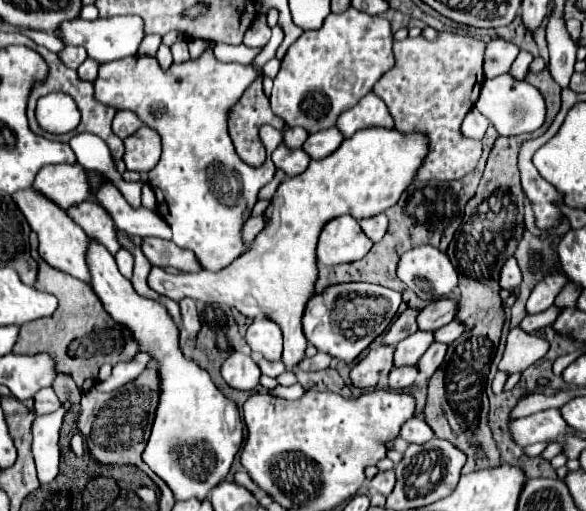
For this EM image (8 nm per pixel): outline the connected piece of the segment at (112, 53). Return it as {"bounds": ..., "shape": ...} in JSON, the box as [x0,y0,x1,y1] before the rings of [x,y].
{"bounds":[58,16,144,64],"shape":[[[114,16],[114,18],[100,18],[100,20],[94,20],[94,22],[72,20],[72,22],[64,22],[60,26],[58,36],[68,46],[84,46],[90,58],[104,64],[104,62],[134,56],[138,52],[140,42],[144,38],[144,20],[140,16]]]}

